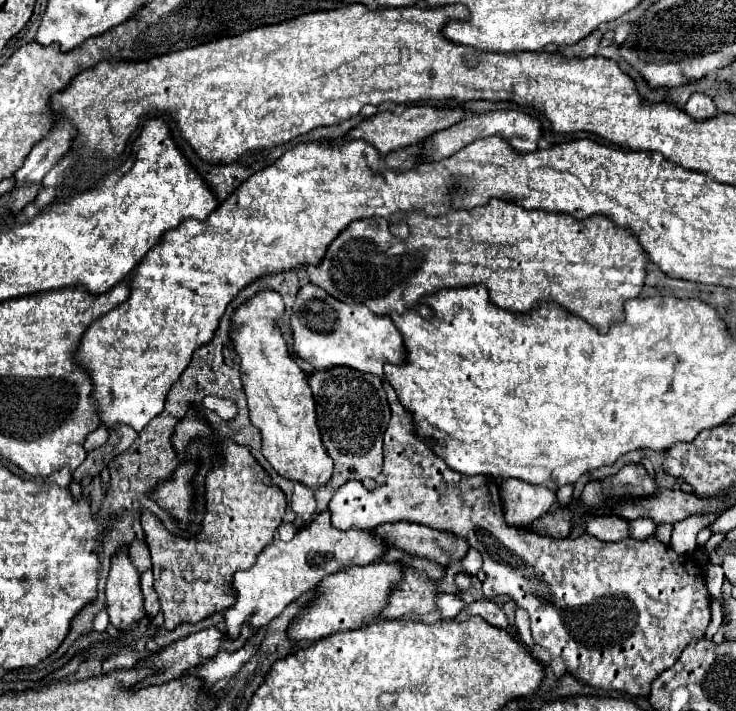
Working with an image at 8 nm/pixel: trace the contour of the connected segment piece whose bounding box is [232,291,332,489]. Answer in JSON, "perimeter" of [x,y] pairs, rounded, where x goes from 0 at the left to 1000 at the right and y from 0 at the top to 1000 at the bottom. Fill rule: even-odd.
{"perimeter":[[[359,409],[340,421],[337,426],[326,429],[321,440],[315,443],[315,480],[318,491],[329,505],[326,516],[326,530],[329,541],[334,550],[337,561],[337,575],[340,575],[340,592],[353,603],[356,609],[356,640],[364,646],[364,651],[375,660],[378,668],[413,679],[416,685],[440,685],[448,671],[451,671],[451,646],[438,626],[435,603],[429,598],[429,572],[424,561],[424,550],[416,533],[416,525],[402,513],[402,508],[391,499],[389,480],[383,468],[372,460],[372,451],[386,440],[386,426],[383,418],[372,409]]]}

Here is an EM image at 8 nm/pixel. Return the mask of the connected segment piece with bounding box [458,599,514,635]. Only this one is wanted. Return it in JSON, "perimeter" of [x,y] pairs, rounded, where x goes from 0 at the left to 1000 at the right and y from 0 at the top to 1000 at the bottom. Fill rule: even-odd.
{"perimeter":[[[658,842],[658,845],[647,845],[647,848],[633,851],[633,854],[625,859],[622,868],[636,871],[636,868],[641,868],[641,865],[655,868],[655,871],[658,871],[660,876],[666,876],[668,882],[682,882],[682,885],[693,887],[693,893],[698,890],[698,882],[690,876],[690,868],[688,868],[688,862],[682,859],[682,854],[679,854],[677,848],[671,848],[671,845],[666,845],[666,842]]]}

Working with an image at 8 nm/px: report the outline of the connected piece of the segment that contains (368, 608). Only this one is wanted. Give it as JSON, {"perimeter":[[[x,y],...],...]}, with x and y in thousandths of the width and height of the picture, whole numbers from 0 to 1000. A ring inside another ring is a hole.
{"perimeter":[[[503,792],[503,795],[473,795],[470,800],[443,812],[432,823],[432,837],[424,851],[418,851],[408,868],[394,879],[391,896],[397,902],[424,902],[446,896],[457,887],[476,887],[492,879],[500,879],[511,871],[511,862],[524,854],[530,828],[546,814],[546,795],[535,792]]]}

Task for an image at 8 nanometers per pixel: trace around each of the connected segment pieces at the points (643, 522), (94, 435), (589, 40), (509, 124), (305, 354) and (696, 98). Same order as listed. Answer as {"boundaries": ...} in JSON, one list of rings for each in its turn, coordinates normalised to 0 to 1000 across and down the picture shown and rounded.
{"boundaries":[[[[865,729],[856,734],[856,752],[859,757],[871,759],[887,752],[893,738],[883,729]]],[[[136,598],[130,606],[122,609],[122,615],[117,615],[117,620],[114,620],[114,632],[117,632],[117,634],[128,634],[130,629],[141,626],[144,617],[147,617],[147,606],[144,606],[141,598]]],[[[807,44],[777,66],[761,66],[761,75],[766,75],[769,80],[804,80],[815,63],[815,55],[818,55],[818,46]]],[[[677,153],[677,156],[641,162],[641,165],[633,165],[630,170],[625,170],[622,176],[614,176],[611,181],[603,181],[603,184],[595,184],[584,195],[579,195],[573,226],[601,224],[603,218],[617,218],[622,210],[644,201],[647,195],[668,193],[668,190],[682,190],[704,212],[728,212],[731,195],[734,195],[734,184],[736,184],[734,167],[717,162],[717,159],[707,156],[707,153]]],[[[416,398],[405,406],[399,429],[397,429],[397,443],[394,443],[394,463],[397,463],[397,494],[402,502],[418,508],[427,519],[451,519],[451,516],[476,516],[486,519],[492,525],[508,525],[519,530],[519,516],[524,511],[546,511],[549,508],[549,480],[538,457],[530,451],[530,446],[516,446],[508,443],[497,429],[473,429],[451,415],[446,415],[440,406]]],[[[943,131],[943,134],[935,139],[935,145],[929,148],[929,156],[932,156],[943,170],[954,170],[954,167],[965,167],[965,165],[973,165],[973,162],[976,162],[970,142],[967,142],[962,134],[954,134],[954,131]]]]}

